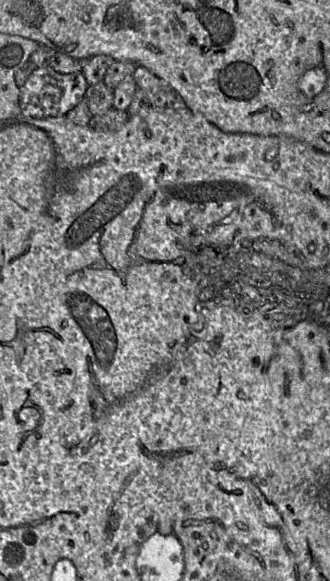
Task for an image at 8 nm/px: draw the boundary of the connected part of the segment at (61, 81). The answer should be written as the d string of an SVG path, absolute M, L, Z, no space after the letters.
M50 67L37 68L20 88L21 114L40 119L64 116L83 101L88 87L89 84L81 72L61 74Z

